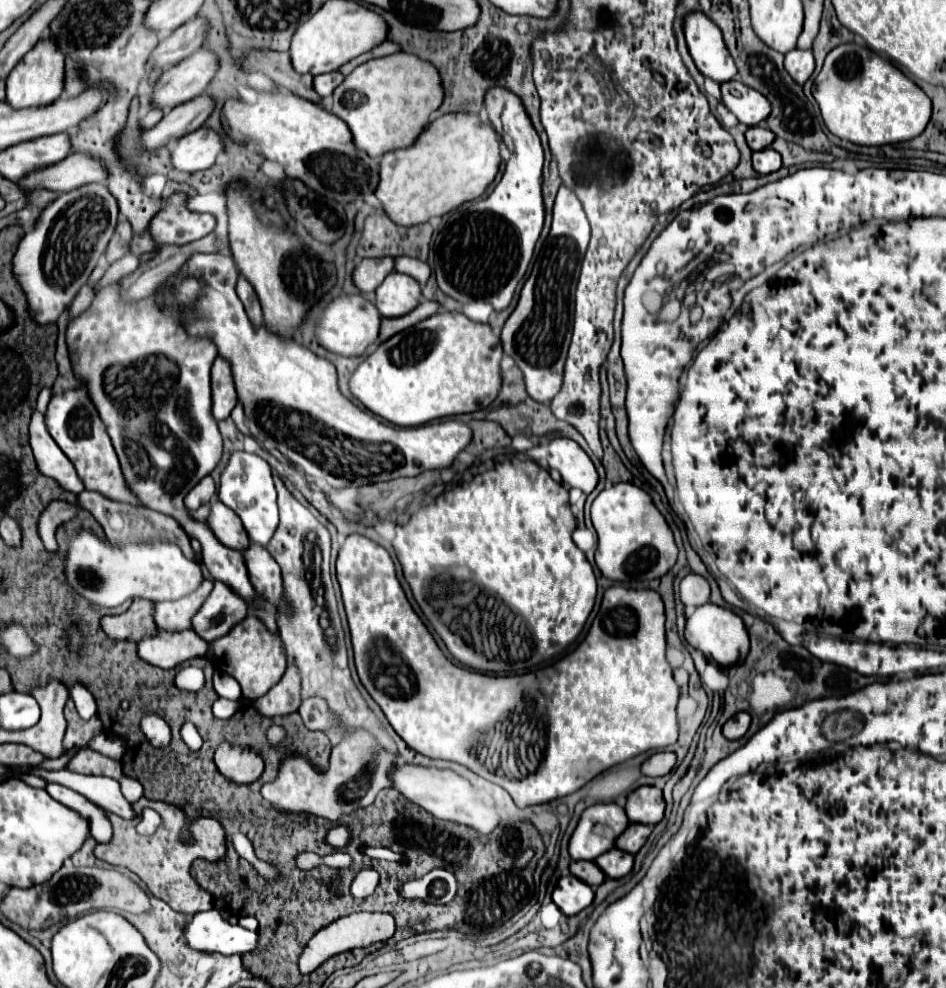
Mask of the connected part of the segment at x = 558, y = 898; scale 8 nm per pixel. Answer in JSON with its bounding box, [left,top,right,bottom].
[552,875,594,917]

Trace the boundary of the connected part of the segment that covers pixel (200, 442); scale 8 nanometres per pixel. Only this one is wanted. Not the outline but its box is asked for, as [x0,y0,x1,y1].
[66,285,266,607]

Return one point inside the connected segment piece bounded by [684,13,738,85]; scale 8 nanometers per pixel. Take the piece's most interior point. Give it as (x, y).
(704, 40)

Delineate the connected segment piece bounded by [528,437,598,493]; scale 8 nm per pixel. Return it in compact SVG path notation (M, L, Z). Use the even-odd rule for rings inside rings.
M566 437L552 439L546 447L530 449L530 459L546 459L550 469L558 469L564 485L578 487L584 493L592 493L598 483L598 473L590 457L582 451L582 447Z

